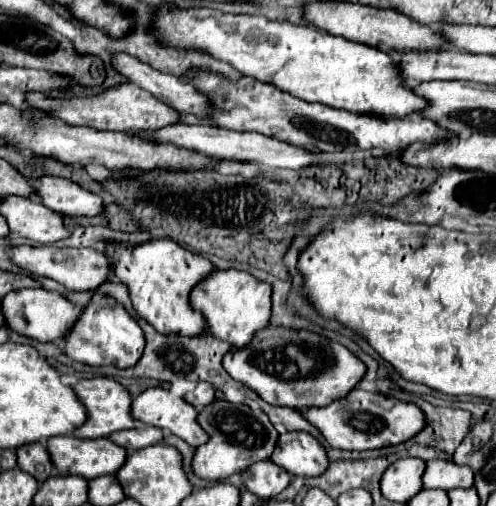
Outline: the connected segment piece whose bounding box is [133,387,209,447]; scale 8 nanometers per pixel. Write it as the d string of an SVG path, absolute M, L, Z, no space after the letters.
M151 387L133 399L133 417L145 425L169 429L193 447L207 443L207 433L197 421L197 409L191 403L171 401L171 393L163 387Z

